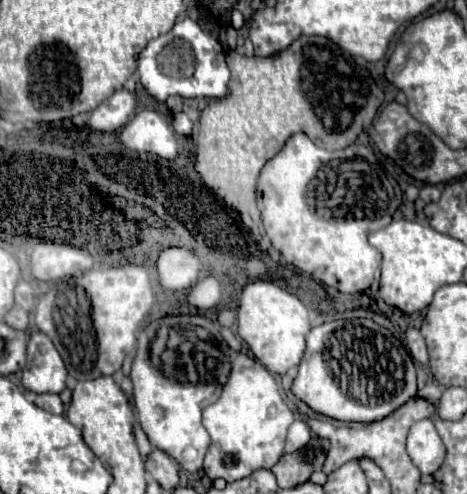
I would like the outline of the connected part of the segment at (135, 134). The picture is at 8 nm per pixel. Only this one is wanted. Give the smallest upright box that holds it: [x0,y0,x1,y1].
[120,112,176,160]

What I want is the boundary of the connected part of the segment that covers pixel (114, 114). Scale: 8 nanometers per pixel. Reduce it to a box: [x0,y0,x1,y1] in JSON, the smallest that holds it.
[88,90,136,132]

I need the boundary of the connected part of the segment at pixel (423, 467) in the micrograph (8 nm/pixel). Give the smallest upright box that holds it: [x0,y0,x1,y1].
[408,418,444,474]

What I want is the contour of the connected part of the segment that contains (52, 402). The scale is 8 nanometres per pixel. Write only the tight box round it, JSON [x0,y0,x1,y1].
[34,394,64,414]

